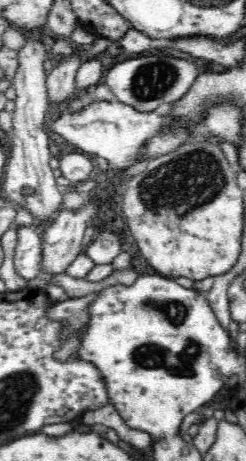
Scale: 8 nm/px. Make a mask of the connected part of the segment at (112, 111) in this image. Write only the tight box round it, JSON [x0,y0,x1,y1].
[43,102,169,172]

